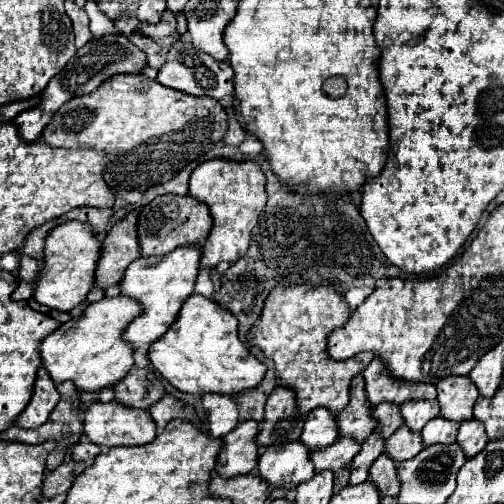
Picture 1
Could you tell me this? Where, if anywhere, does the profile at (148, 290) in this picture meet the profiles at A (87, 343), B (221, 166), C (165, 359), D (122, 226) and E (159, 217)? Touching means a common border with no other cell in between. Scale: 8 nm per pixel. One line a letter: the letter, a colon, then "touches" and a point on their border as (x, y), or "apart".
A: touches (131, 320)
B: touches (199, 256)
C: touches (171, 324)
D: touches (126, 269)
E: touches (170, 251)

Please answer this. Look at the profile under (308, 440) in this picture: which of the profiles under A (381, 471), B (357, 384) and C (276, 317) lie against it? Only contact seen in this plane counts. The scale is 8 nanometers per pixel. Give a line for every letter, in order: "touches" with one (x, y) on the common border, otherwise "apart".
A: apart
B: touches (336, 425)
C: touches (321, 407)

